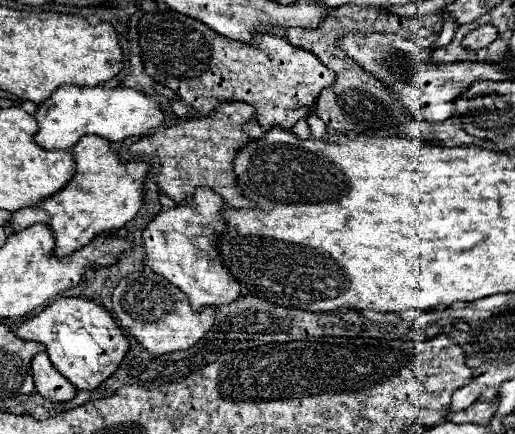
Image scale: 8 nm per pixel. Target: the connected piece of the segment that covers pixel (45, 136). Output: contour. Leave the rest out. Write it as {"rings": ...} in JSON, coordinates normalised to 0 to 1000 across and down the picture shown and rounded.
{"rings":[[[124,194],[89,235],[82,235],[66,272],[78,290],[66,309],[66,327],[89,346],[132,346],[167,309],[186,309],[214,327],[233,327],[256,313],[280,313],[291,295],[311,290],[318,276],[307,235],[283,226],[268,207],[233,198],[151,203],[140,194]]]}

